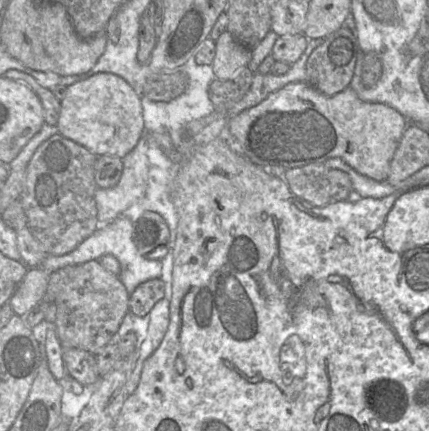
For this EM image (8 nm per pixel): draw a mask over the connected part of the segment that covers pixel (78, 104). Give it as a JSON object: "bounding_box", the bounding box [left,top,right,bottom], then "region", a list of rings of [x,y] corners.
{"bounding_box":[57,72,145,159],"region":[[[108,72],[95,74],[67,87],[57,128],[61,135],[84,146],[97,157],[109,155],[122,159],[133,150],[145,132],[141,98],[123,78]]]}

